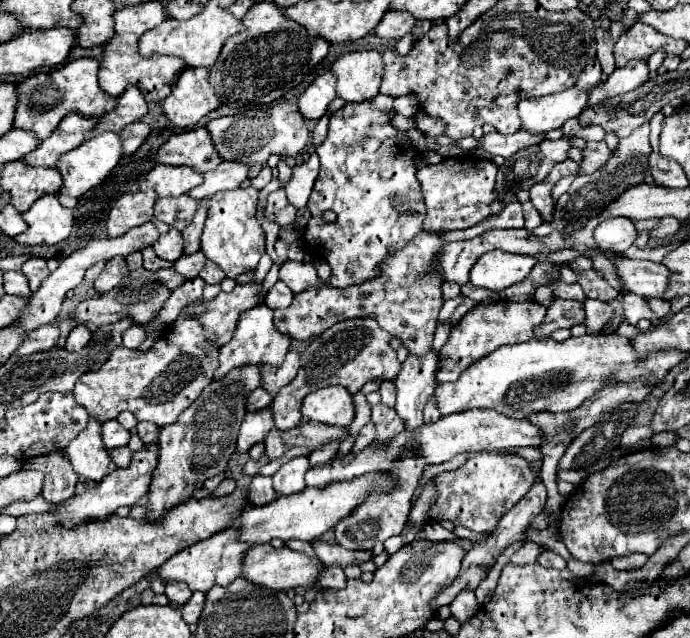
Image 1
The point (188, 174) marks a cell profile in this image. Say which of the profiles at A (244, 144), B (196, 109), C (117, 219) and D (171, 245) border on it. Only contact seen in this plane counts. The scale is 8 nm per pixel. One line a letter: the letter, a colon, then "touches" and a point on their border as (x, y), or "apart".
A: apart
B: apart
C: touches (148, 190)
D: apart

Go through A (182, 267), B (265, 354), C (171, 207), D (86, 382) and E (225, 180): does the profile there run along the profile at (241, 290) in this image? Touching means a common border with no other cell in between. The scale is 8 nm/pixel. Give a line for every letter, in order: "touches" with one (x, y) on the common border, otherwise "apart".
A: apart
B: touches (237, 322)
C: apart
D: touches (204, 329)
E: apart

